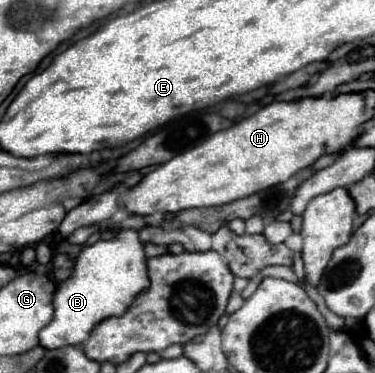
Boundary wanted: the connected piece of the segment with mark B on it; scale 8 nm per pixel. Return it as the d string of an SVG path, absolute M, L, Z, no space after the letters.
M132 229L122 231L114 239L96 241L90 247L82 247L74 261L76 267L70 279L54 293L54 319L38 333L40 347L44 349L80 345L88 339L88 333L96 323L106 317L126 313L132 297L148 285L148 275L144 273L146 255L138 233Z

